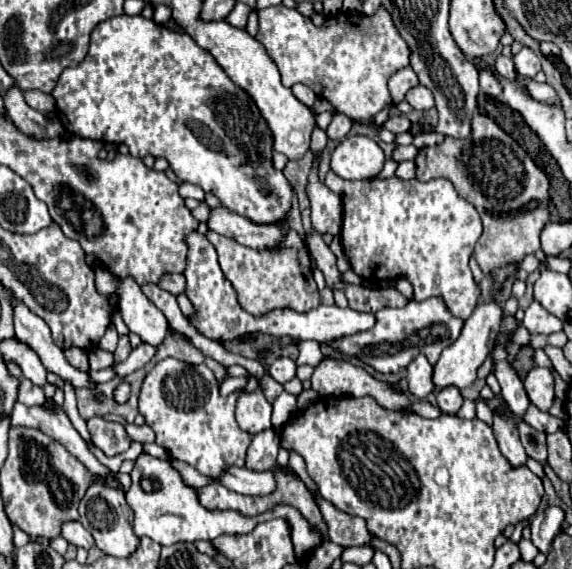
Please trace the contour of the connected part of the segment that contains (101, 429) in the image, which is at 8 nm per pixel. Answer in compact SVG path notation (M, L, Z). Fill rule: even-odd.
M95 416L87 420L87 428L91 441L105 453L105 455L119 455L125 453L131 445L131 439L120 423Z

